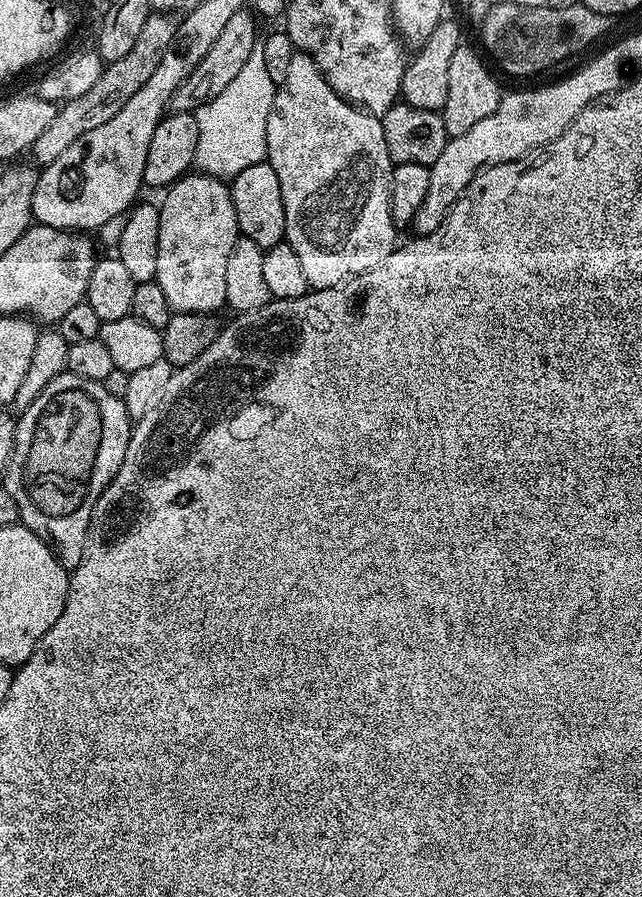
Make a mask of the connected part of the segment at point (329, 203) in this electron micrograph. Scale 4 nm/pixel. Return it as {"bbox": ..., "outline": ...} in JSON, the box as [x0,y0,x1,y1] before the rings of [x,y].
{"bbox":[266,50,398,289],"outline":[[[299,50],[293,51],[290,58],[290,66],[286,70],[286,82],[282,82],[276,90],[276,97],[270,110],[270,118],[266,122],[266,146],[268,155],[266,163],[278,174],[278,186],[282,186],[282,206],[286,214],[286,226],[284,227],[284,240],[298,254],[302,270],[306,273],[306,282],[309,289],[338,288],[341,284],[352,279],[353,276],[361,276],[364,272],[374,270],[382,258],[386,258],[397,247],[398,229],[392,221],[390,214],[390,182],[392,181],[392,169],[394,167],[390,154],[386,150],[386,136],[382,134],[380,117],[372,116],[363,108],[356,107],[343,100],[336,91],[326,82],[326,78],[318,70],[318,66],[307,54]]]}

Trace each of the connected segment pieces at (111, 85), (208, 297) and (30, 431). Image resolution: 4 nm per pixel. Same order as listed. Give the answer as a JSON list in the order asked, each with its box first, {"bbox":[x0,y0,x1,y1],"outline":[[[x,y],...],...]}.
[{"bbox":[30,14,177,166],"outline":[[[149,14],[146,18],[146,26],[142,26],[130,54],[118,58],[118,62],[105,64],[98,82],[94,82],[94,86],[86,90],[86,94],[81,94],[78,98],[68,100],[57,107],[54,122],[50,122],[42,138],[38,138],[32,144],[30,156],[33,158],[31,159],[40,166],[54,162],[54,158],[58,158],[58,154],[62,154],[66,146],[78,142],[82,134],[110,122],[110,118],[114,118],[114,114],[118,114],[118,110],[122,110],[122,106],[126,106],[126,102],[130,102],[130,98],[134,98],[134,93],[150,79],[150,74],[158,70],[162,62],[162,54],[176,36],[177,23],[177,17],[172,17],[172,14]]]},{"bbox":[155,170,238,313],"outline":[[[196,170],[180,177],[171,188],[163,193],[164,201],[159,201],[160,225],[158,226],[158,270],[155,282],[162,286],[166,302],[177,312],[215,313],[215,308],[223,309],[226,298],[226,262],[238,235],[232,189],[217,176],[206,176]]]},{"bbox":[2,370,134,568],"outline":[[[67,370],[54,378],[54,382],[50,382],[50,386],[46,386],[46,390],[42,390],[31,406],[19,415],[12,453],[2,474],[2,486],[18,506],[19,523],[43,538],[63,568],[77,568],[82,562],[90,514],[126,458],[134,421],[123,399],[110,394],[101,381],[78,378],[78,374]]]}]

